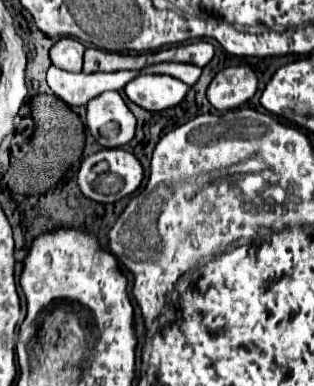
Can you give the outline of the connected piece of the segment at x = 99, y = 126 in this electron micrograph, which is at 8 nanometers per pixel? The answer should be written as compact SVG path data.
M105 91L87 103L87 129L103 147L121 147L135 135L135 117L117 91Z

